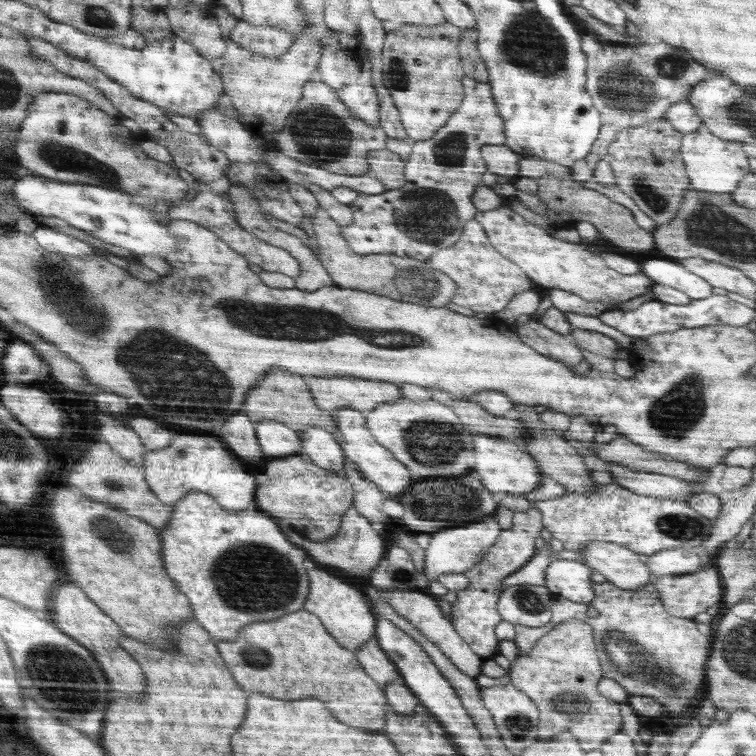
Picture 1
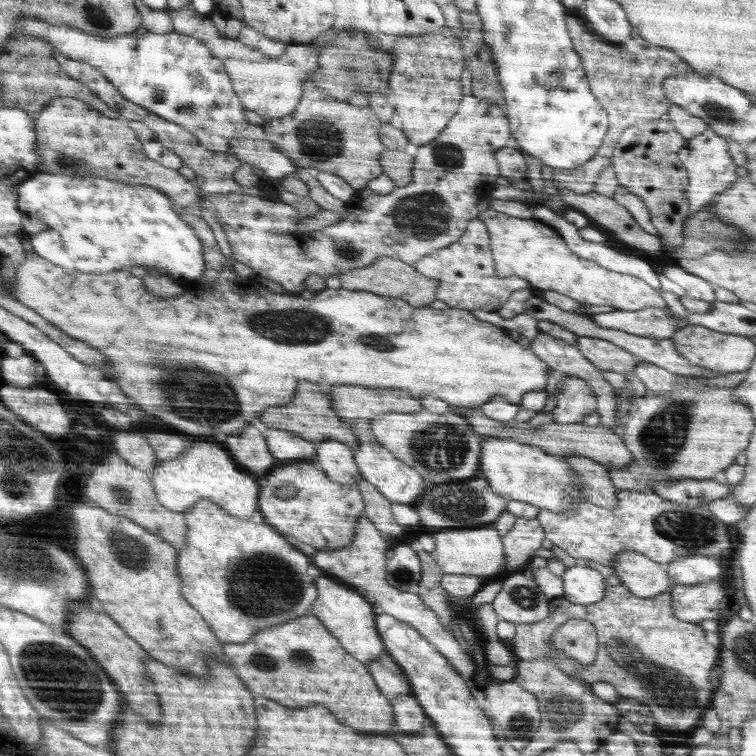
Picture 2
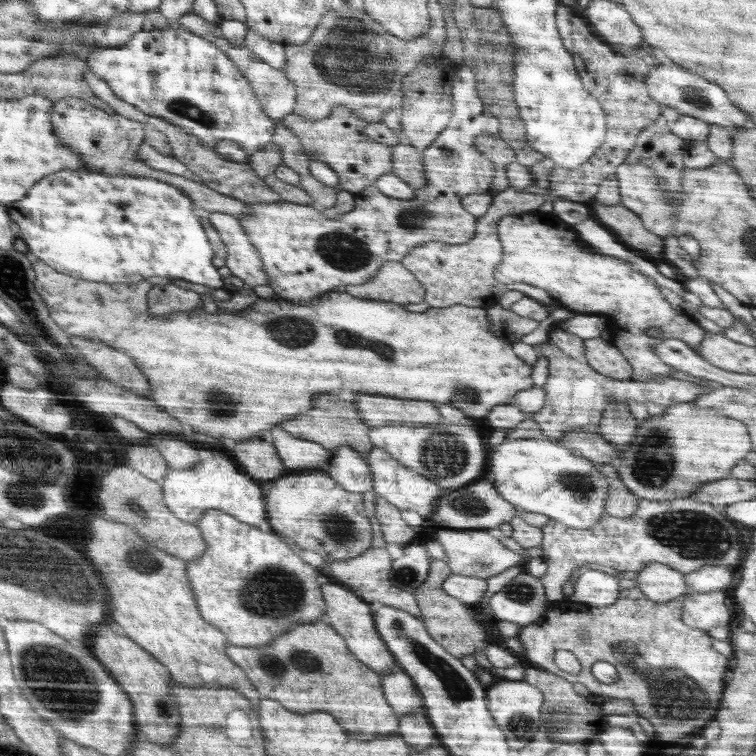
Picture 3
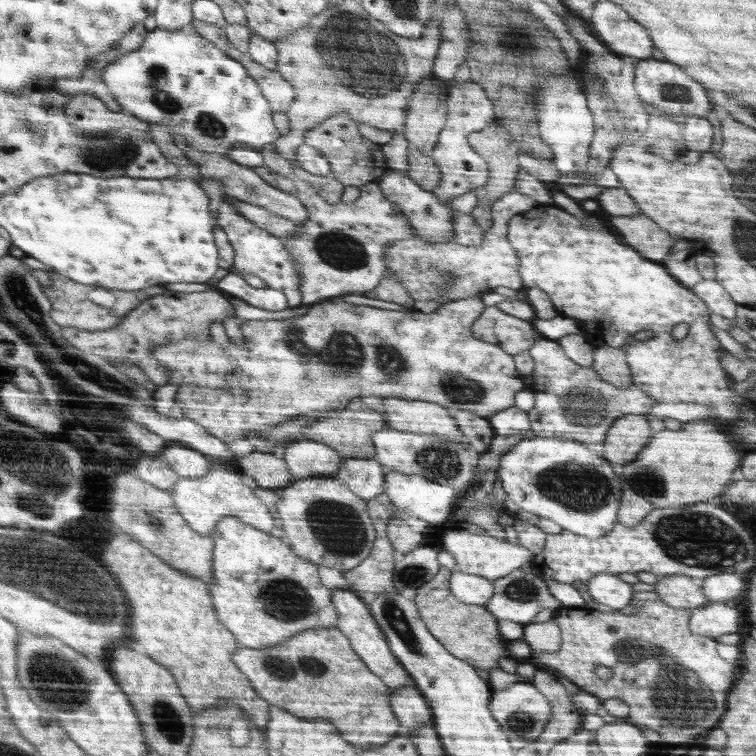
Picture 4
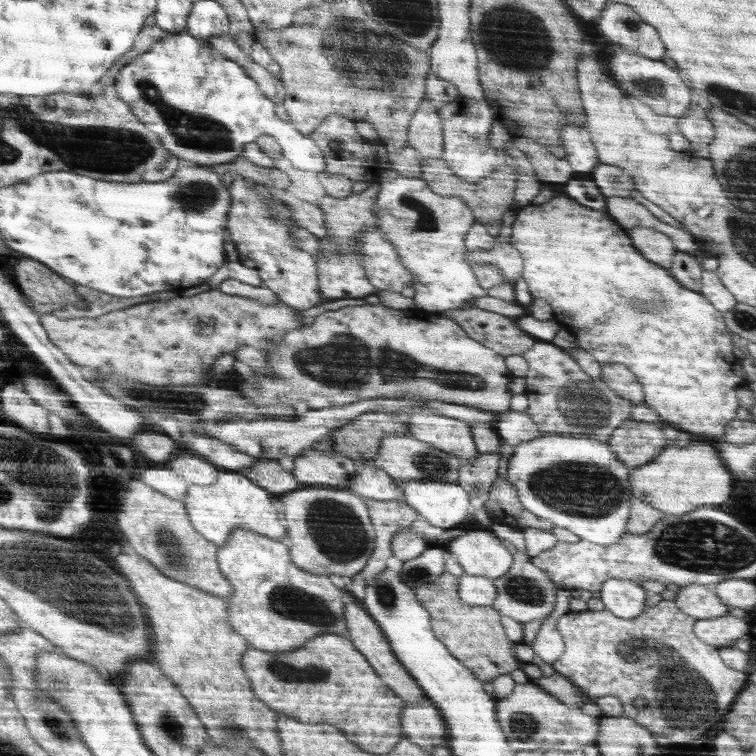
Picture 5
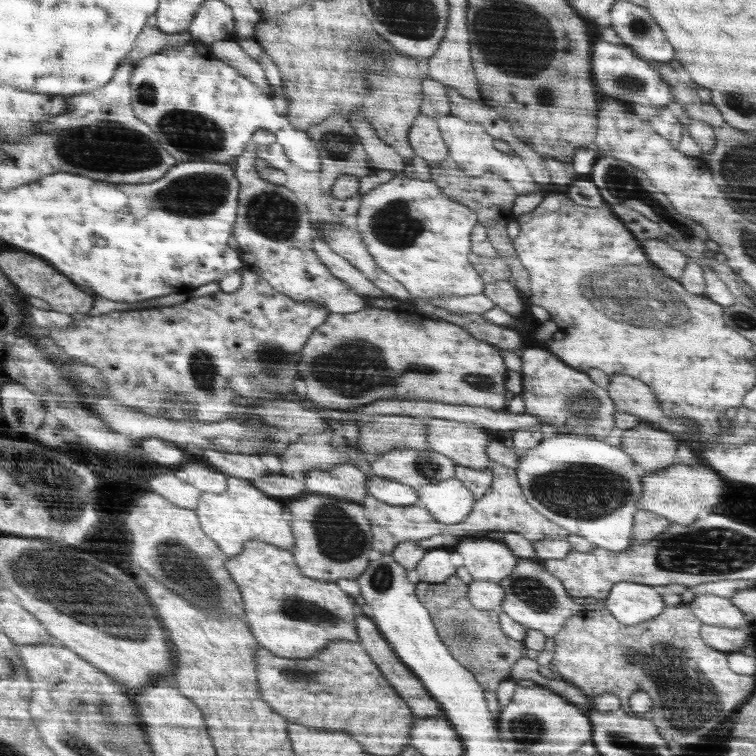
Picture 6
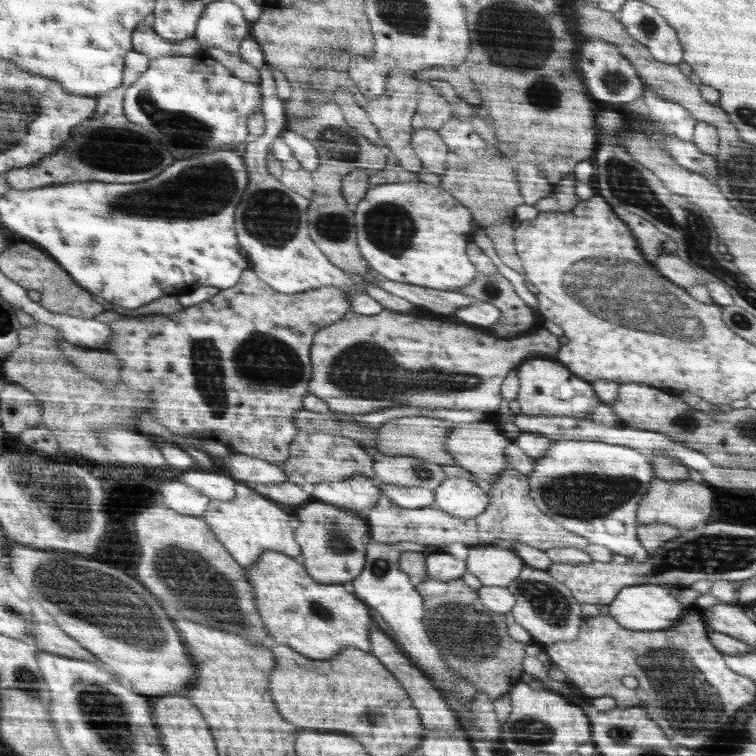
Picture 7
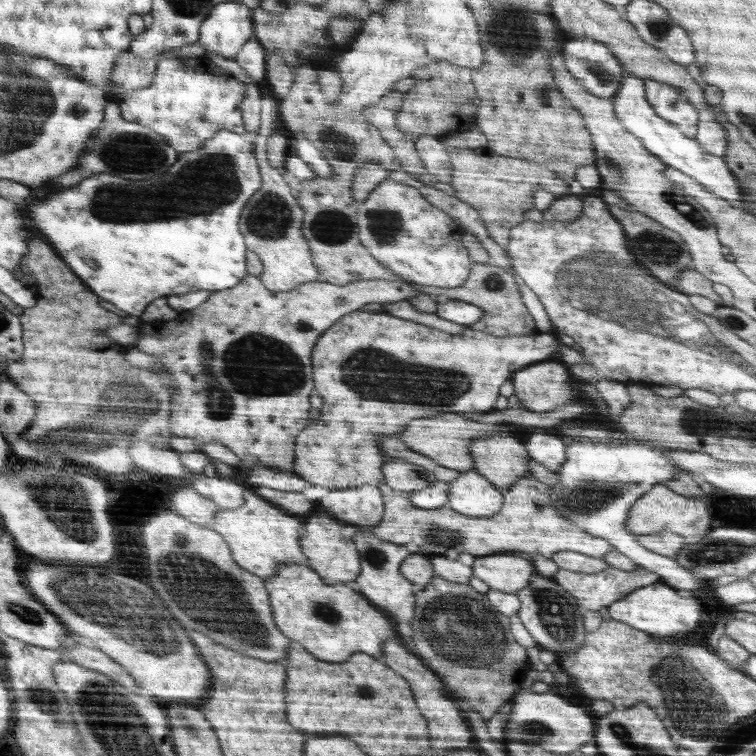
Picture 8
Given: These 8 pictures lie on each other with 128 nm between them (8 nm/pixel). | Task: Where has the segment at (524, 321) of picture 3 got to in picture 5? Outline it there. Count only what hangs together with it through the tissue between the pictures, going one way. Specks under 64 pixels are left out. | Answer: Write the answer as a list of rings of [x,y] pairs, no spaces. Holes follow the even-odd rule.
[[[460,306],[459,308],[443,310],[439,314],[435,314],[455,320],[470,338],[477,340],[480,344],[491,348],[502,356],[512,356],[512,354],[521,355],[529,348],[532,348],[532,345],[536,342],[534,338],[516,324],[515,319],[495,312],[482,310],[481,308],[463,308],[463,306]]]

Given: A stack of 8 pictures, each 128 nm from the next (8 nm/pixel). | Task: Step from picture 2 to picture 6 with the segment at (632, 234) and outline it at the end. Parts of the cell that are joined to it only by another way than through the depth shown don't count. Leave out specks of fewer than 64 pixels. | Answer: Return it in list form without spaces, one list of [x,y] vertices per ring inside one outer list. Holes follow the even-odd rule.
[[[648,239],[648,242],[644,242],[644,248],[648,248],[647,255],[652,256],[650,258],[652,262],[656,261],[658,267],[664,269],[669,277],[679,281],[686,270],[688,259],[686,254],[660,239]]]

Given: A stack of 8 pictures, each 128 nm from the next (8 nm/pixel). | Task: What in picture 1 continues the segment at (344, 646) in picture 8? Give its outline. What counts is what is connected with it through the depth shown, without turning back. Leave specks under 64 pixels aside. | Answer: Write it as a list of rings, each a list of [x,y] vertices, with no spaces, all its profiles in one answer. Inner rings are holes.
[[[192,491],[186,495],[179,503],[175,504],[175,515],[170,519],[165,529],[161,530],[163,536],[163,557],[167,564],[168,574],[179,584],[179,587],[184,591],[191,600],[192,612],[197,622],[200,622],[204,628],[208,628],[208,632],[212,632],[211,636],[216,641],[236,640],[238,630],[246,624],[254,622],[269,621],[279,619],[280,617],[292,614],[303,608],[304,601],[308,596],[309,578],[306,576],[306,568],[304,568],[304,558],[309,556],[302,547],[296,548],[292,542],[288,546],[288,540],[284,538],[284,534],[280,532],[278,524],[270,518],[268,513],[260,510],[257,507],[251,507],[246,511],[229,511],[225,509],[215,497],[206,494],[205,492]]]

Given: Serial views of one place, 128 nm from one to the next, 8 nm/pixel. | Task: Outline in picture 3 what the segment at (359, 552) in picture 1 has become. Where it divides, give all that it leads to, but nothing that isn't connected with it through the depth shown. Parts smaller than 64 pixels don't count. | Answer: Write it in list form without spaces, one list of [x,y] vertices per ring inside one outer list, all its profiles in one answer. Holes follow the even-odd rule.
[[[369,514],[371,522],[374,524],[374,538],[371,540],[372,548],[364,551],[362,555],[346,560],[330,561],[327,576],[330,580],[340,582],[343,586],[351,588],[358,596],[364,597],[368,602],[380,602],[386,606],[393,606],[400,610],[410,612],[414,616],[421,618],[421,612],[417,605],[417,600],[413,593],[396,590],[391,581],[388,580],[391,564],[394,562],[386,550],[386,541],[383,537],[382,525],[375,514]]]

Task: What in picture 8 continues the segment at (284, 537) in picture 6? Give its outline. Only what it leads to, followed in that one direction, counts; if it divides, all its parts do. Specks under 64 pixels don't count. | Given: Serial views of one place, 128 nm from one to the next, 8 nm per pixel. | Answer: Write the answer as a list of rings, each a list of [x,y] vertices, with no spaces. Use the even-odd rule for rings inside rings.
[[[245,488],[244,504],[228,510],[220,507],[214,515],[210,527],[224,536],[224,540],[231,547],[232,556],[242,568],[256,576],[262,577],[266,582],[280,565],[286,563],[300,563],[307,565],[308,559],[301,551],[300,537],[302,522],[292,516],[286,516],[278,510],[278,506],[272,506],[271,502],[260,497],[253,488]]]

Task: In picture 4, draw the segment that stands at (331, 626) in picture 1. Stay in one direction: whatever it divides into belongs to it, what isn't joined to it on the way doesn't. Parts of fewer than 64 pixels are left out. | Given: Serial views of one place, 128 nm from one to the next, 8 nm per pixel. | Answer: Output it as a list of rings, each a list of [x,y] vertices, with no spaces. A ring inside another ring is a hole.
[[[334,588],[331,600],[334,602],[336,614],[338,615],[334,626],[344,633],[344,636],[350,638],[351,647],[359,653],[364,664],[392,689],[403,687],[406,683],[412,683],[413,678],[408,674],[407,669],[400,665],[396,656],[394,656],[386,634],[380,629],[379,624],[376,624],[377,620],[370,616],[371,610],[366,608],[366,604],[358,598],[358,594],[349,589]]]

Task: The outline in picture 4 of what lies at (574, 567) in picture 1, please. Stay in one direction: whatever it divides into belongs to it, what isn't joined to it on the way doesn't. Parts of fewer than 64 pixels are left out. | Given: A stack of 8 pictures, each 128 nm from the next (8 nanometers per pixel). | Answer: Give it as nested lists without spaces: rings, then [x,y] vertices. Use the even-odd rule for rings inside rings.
[[[606,573],[591,576],[591,579],[587,580],[586,588],[592,599],[606,604],[613,610],[622,610],[628,606],[635,593],[630,583]]]

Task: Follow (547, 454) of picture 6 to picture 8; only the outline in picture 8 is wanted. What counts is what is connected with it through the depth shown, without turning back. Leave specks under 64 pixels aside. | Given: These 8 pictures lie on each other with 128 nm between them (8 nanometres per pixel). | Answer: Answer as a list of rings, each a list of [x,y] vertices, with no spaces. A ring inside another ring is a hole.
[[[573,442],[566,445],[567,460],[561,469],[555,472],[557,480],[549,486],[547,495],[551,504],[572,524],[584,529],[592,536],[607,540],[618,552],[627,556],[632,562],[650,572],[661,576],[662,582],[675,589],[691,594],[704,604],[711,603],[714,587],[708,588],[708,579],[694,576],[688,570],[676,564],[672,557],[656,554],[644,548],[637,540],[637,535],[627,527],[629,510],[655,484],[673,479],[681,470],[668,460],[660,449],[646,444]]]

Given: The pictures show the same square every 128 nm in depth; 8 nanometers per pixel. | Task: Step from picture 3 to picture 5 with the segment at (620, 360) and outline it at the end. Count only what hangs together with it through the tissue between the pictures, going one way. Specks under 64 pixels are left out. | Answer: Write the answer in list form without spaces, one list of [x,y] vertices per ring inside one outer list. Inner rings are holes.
[[[623,364],[601,365],[601,379],[620,397],[635,405],[644,403],[644,391],[640,381]]]

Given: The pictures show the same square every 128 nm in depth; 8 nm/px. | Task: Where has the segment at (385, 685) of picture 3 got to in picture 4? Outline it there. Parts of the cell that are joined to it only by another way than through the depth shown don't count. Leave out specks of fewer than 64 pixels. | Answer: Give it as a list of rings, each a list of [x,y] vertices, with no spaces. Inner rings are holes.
[[[406,683],[403,687],[392,689],[390,706],[395,717],[400,722],[402,730],[398,734],[409,734],[414,730],[429,724],[433,720],[433,712],[426,698],[421,694],[415,683]]]

